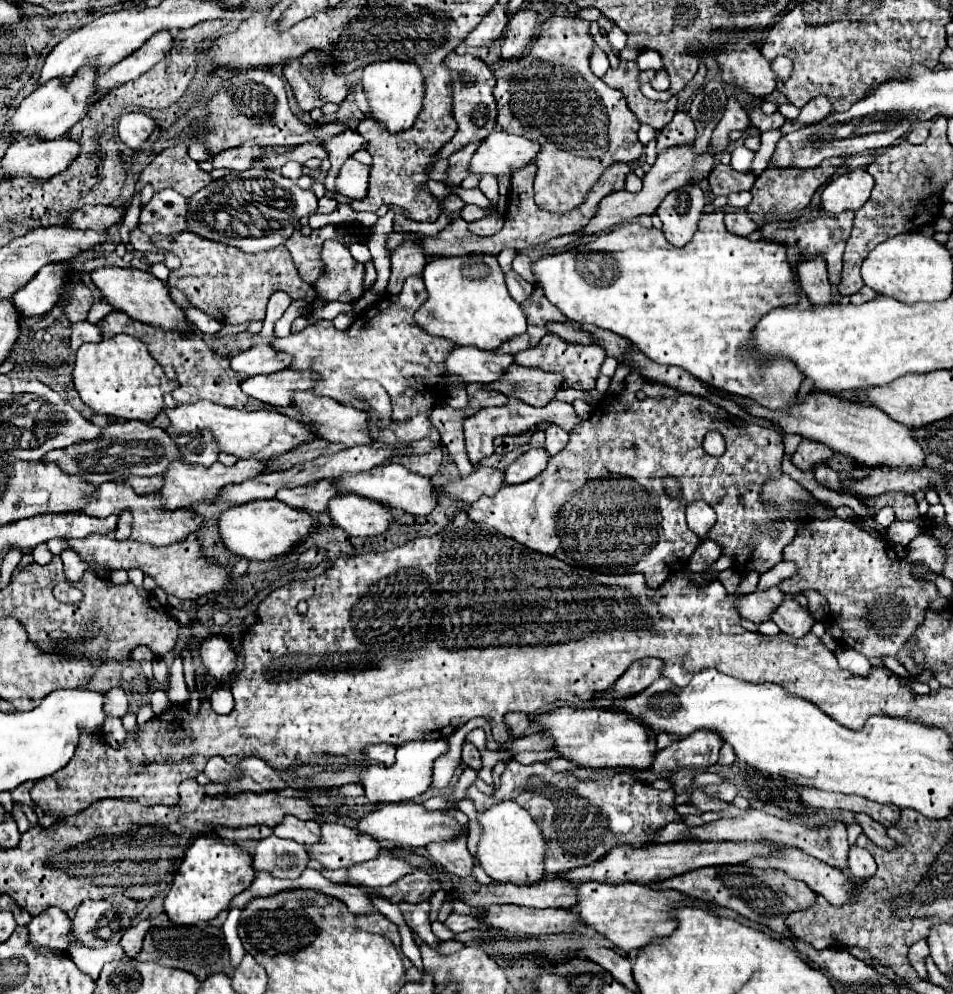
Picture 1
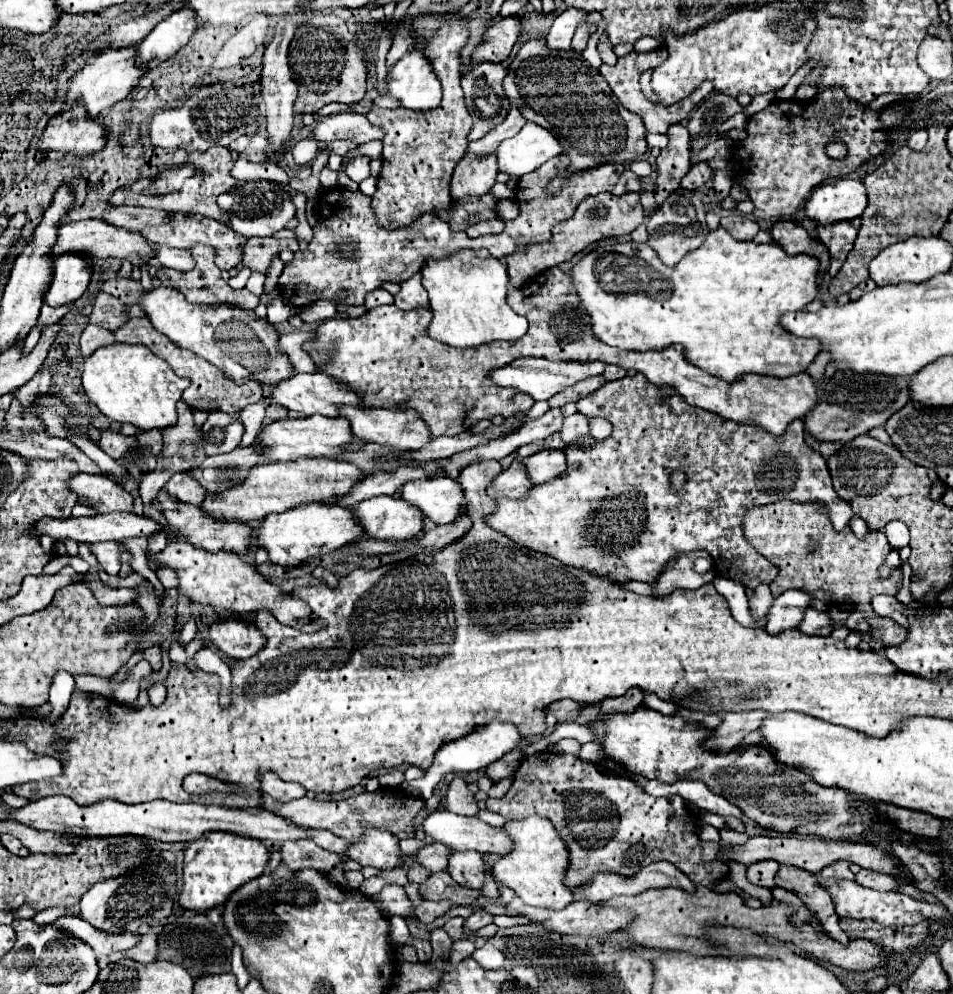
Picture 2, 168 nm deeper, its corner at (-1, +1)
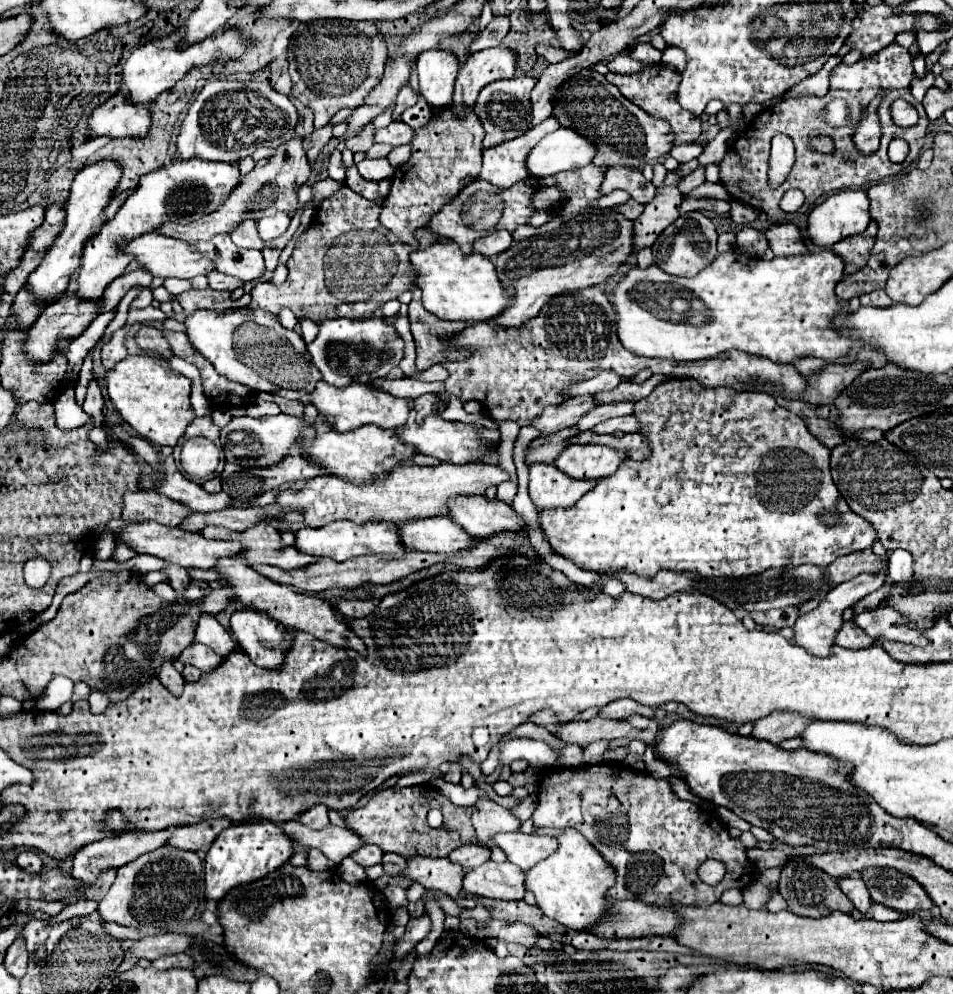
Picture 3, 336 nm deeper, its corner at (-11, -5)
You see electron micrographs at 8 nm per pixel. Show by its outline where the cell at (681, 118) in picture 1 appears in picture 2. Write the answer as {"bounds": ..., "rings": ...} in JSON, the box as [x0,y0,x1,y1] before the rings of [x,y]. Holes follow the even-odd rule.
{"bounds":[657,124,689,208],"rings":[[[685,124],[669,128],[669,146],[657,156],[657,208],[663,206],[667,196],[679,188],[681,178],[689,172],[689,132]]]}

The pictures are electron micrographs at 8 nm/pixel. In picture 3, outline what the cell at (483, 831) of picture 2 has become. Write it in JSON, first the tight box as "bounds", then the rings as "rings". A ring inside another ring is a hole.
{"bounds":[491,832,557,870],"rings":[[[499,832],[491,838],[493,846],[501,848],[507,854],[511,864],[517,864],[521,870],[533,868],[539,860],[547,858],[555,848],[557,840],[551,836],[533,836],[523,832]]]}

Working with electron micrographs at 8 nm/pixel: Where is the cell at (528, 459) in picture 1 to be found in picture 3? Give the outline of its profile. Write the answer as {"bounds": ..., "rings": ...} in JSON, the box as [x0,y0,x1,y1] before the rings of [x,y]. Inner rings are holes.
{"bounds":[553,446,623,480],"rings":[[[569,446],[559,454],[553,466],[575,480],[597,480],[611,476],[623,460],[623,452],[607,446]]]}

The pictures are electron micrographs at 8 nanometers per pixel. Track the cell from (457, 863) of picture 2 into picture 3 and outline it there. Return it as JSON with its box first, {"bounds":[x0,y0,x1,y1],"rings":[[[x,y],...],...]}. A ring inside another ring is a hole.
{"bounds":[463,860,523,900],"rings":[[[487,860],[479,868],[473,868],[463,878],[465,892],[479,894],[497,900],[523,900],[523,870],[511,862]]]}

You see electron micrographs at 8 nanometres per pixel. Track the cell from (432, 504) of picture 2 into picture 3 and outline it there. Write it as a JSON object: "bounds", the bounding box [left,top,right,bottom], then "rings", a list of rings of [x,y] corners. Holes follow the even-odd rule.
{"bounds":[449,496,525,540],"rings":[[[451,496],[449,516],[475,540],[501,530],[521,530],[525,522],[511,506],[485,496]]]}

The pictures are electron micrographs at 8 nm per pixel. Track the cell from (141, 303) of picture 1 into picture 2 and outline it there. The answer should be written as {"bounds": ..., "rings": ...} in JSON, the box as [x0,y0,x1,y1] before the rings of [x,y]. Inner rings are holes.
{"bounds":[141,286,295,386],"rings":[[[163,286],[145,292],[141,300],[141,308],[147,312],[153,326],[161,330],[165,336],[169,336],[169,340],[205,358],[237,384],[257,380],[261,384],[275,386],[295,374],[289,356],[277,350],[277,342],[279,342],[277,328],[269,326],[267,318],[257,320],[253,310],[241,310],[229,304],[219,304],[219,306],[191,304],[185,300],[185,296],[179,290],[163,288]],[[239,320],[245,322],[245,328],[233,328],[233,322]]]}

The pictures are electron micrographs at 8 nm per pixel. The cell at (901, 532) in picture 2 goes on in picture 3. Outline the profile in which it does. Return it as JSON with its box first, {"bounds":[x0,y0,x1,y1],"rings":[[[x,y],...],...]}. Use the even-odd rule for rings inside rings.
{"bounds":[887,548,913,582],"rings":[[[897,548],[889,552],[887,578],[891,582],[909,582],[909,578],[913,578],[913,556],[907,550]]]}

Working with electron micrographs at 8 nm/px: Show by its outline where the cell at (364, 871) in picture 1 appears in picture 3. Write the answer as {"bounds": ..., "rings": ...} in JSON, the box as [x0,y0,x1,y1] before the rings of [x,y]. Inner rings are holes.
{"bounds":[449,844,489,870],"rings":[[[467,844],[467,846],[461,846],[461,848],[455,848],[451,854],[449,854],[449,860],[453,864],[459,864],[461,868],[465,870],[471,870],[479,864],[483,864],[487,858],[489,858],[489,848],[481,848],[477,844]]]}

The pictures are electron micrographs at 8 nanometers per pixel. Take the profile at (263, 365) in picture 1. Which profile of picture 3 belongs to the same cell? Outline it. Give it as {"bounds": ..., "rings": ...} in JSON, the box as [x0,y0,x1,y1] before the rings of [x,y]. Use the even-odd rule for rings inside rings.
{"bounds":[307,318,403,386],"rings":[[[365,318],[365,320],[325,320],[319,324],[317,338],[307,344],[313,364],[319,368],[325,382],[335,386],[347,386],[353,382],[369,382],[389,374],[403,358],[403,340],[397,336],[395,328],[385,324],[383,318]]]}

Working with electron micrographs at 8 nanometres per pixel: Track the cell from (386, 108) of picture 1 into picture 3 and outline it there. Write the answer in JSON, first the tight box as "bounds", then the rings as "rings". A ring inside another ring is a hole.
{"bounds":[417,50,459,108],"rings":[[[427,50],[417,58],[419,92],[431,108],[449,106],[459,72],[457,58],[449,50]]]}

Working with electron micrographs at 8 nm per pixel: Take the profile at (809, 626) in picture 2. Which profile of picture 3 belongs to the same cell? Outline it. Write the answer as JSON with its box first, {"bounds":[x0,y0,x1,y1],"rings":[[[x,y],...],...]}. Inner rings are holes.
{"bounds":[835,620,875,648],"rings":[[[853,620],[843,622],[843,626],[839,628],[839,632],[835,636],[835,642],[843,648],[867,648],[867,646],[875,644]]]}

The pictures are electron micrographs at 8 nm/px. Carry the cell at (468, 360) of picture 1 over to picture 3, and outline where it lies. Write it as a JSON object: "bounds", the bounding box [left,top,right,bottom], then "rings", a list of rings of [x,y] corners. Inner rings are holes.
{"bounds":[567,372,621,396],"rings":[[[601,372],[595,378],[583,380],[583,382],[575,382],[567,388],[567,396],[585,396],[585,394],[595,394],[595,392],[603,392],[603,390],[611,390],[621,382],[619,376],[615,376],[613,372]]]}

